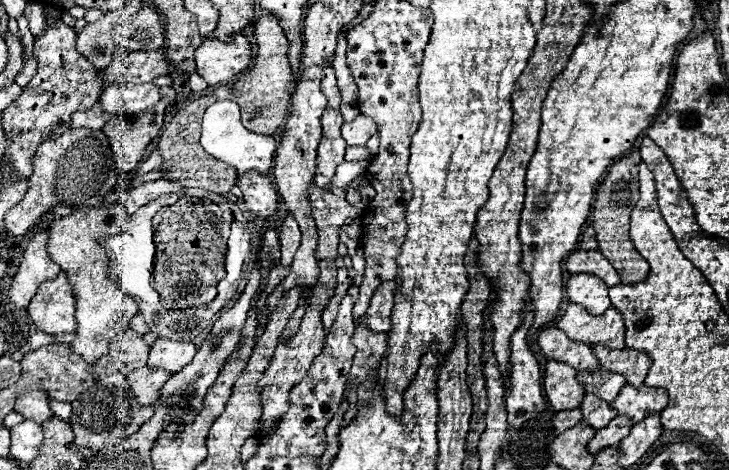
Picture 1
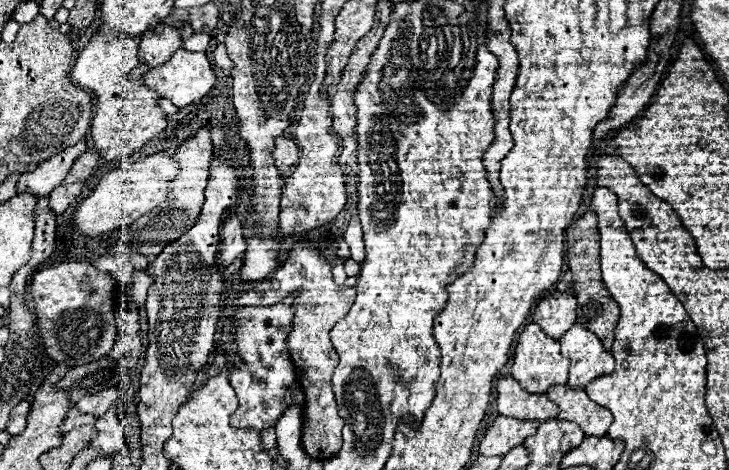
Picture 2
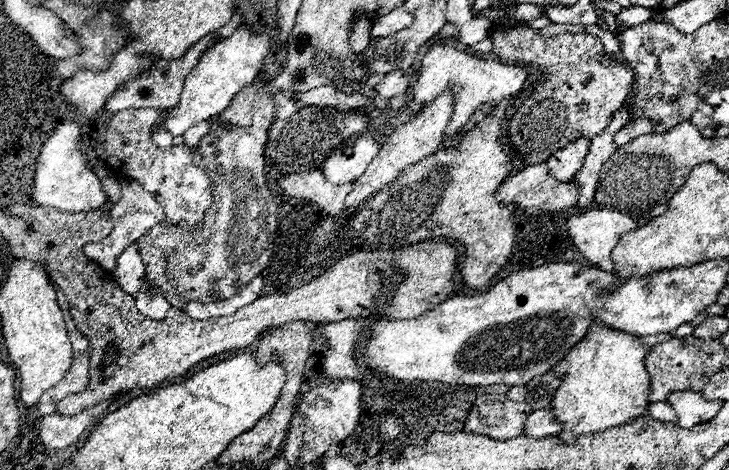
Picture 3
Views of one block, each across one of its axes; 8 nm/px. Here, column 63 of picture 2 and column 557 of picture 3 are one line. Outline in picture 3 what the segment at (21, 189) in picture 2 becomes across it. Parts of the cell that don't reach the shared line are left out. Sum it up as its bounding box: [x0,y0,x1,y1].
[548,138,590,182]

